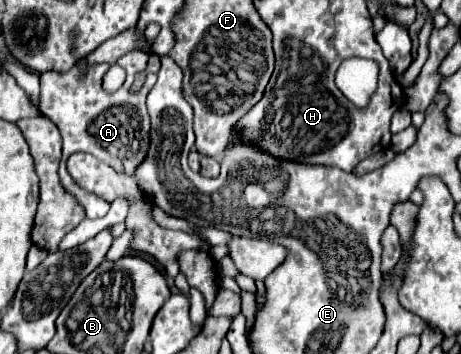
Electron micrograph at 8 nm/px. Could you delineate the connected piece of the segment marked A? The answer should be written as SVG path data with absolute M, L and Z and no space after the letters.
M128 52L118 58L118 64L126 70L126 82L116 92L108 94L102 88L102 78L108 70L108 64L92 64L86 70L74 66L70 72L42 72L40 74L40 112L48 116L60 130L64 150L62 150L62 164L60 164L60 180L86 208L88 218L102 218L110 210L110 202L98 194L92 194L80 188L66 170L68 156L76 152L86 152L102 160L104 164L112 166L116 172L124 172L134 176L136 168L144 162L150 148L150 116L146 110L146 96L156 82L154 74L146 76L144 86L138 92L130 92L134 76L146 72L148 54L144 52Z

